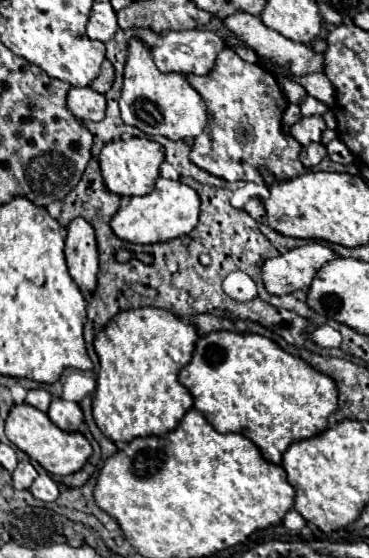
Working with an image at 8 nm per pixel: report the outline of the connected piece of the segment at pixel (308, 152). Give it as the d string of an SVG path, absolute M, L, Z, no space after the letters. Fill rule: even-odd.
M314 142L314 144L302 148L302 152L300 152L300 162L304 164L304 168L310 168L310 166L320 164L320 160L322 160L324 156L326 156L326 148L324 148L320 142Z

